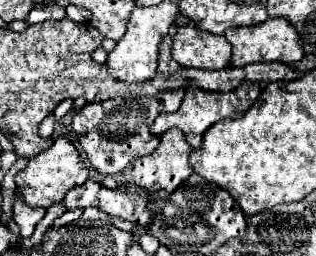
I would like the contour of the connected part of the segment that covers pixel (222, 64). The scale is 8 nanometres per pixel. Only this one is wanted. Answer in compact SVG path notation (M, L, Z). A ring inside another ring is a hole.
M180 26L174 36L172 56L186 68L222 70L230 64L232 48L222 34L214 36L196 26Z

